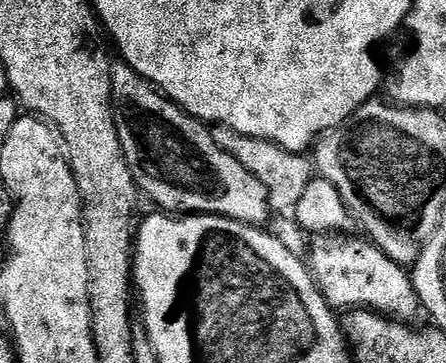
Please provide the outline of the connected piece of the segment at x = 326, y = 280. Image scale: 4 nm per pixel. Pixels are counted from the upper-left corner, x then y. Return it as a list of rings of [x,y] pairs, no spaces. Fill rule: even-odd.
[[[334,235],[329,239],[315,240],[318,242],[308,256],[308,264],[322,298],[335,311],[373,309],[384,317],[393,317],[404,323],[413,322],[413,317],[420,313],[420,302],[411,274],[403,266],[388,259],[384,251],[380,251],[369,240],[345,241],[346,239],[345,236]]]

